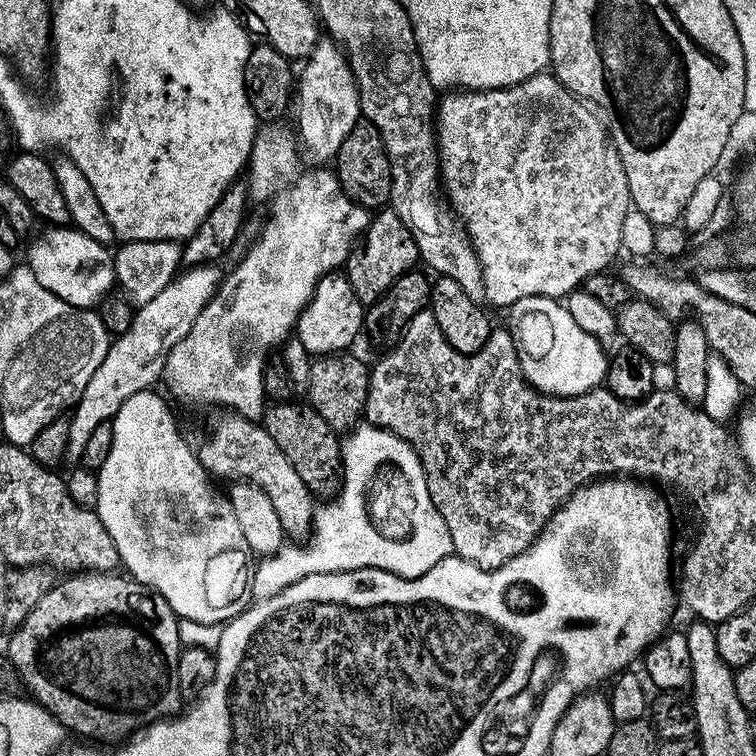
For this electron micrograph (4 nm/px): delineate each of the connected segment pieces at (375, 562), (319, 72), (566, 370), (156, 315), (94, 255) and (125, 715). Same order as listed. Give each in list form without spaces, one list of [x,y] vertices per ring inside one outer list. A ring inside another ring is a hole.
[[[360,422],[355,425],[343,437],[342,440],[342,483],[348,487],[348,498],[354,502],[360,500],[356,494],[364,486],[368,488],[368,478],[370,474],[384,462],[394,462],[400,464],[400,478],[396,482],[384,482],[384,492],[388,492],[388,520],[400,520],[400,512],[404,512],[404,496],[400,494],[400,488],[408,488],[414,484],[416,488],[416,536],[412,542],[408,542],[406,536],[396,536],[388,538],[388,544],[384,546],[356,546],[362,542],[362,538],[354,538],[350,542],[350,518],[342,518],[342,512],[338,510],[338,501],[335,498],[321,503],[315,509],[312,517],[312,529],[310,539],[305,548],[299,548],[299,543],[292,542],[281,547],[279,552],[273,556],[265,556],[255,565],[252,582],[250,585],[250,596],[253,601],[265,600],[278,594],[278,590],[286,590],[294,582],[306,578],[310,574],[319,572],[349,572],[359,568],[381,568],[387,572],[393,572],[399,576],[404,576],[408,580],[418,578],[430,570],[438,562],[442,562],[452,552],[450,542],[450,530],[446,530],[446,522],[442,522],[442,514],[434,506],[430,498],[430,490],[426,486],[426,474],[422,470],[422,462],[418,454],[402,438],[398,438],[393,432],[388,432],[384,428],[375,428],[367,422]],[[334,506],[336,510],[332,510]],[[340,542],[344,546],[340,546]]]
[[[322,38],[303,61],[302,67],[304,69],[301,72],[299,69],[298,83],[294,88],[295,135],[304,139],[303,155],[305,152],[313,160],[313,165],[324,166],[335,161],[336,152],[342,142],[346,142],[346,134],[350,134],[362,119],[360,95],[344,49],[331,38]]]
[[[550,296],[522,298],[510,309],[510,331],[520,349],[525,381],[548,396],[577,396],[601,387],[608,372],[609,353],[605,345],[574,322],[565,305]]]
[[[211,263],[189,267],[168,283],[162,294],[133,311],[130,326],[109,343],[106,358],[102,358],[102,366],[94,370],[94,378],[90,378],[86,390],[82,390],[82,398],[78,398],[76,407],[71,409],[70,446],[66,446],[69,461],[79,462],[92,431],[102,426],[102,422],[116,416],[126,398],[149,391],[155,385],[152,383],[163,377],[170,350],[174,350],[174,346],[178,346],[178,342],[190,334],[194,318],[202,314],[206,302],[210,302],[216,293],[221,279],[222,272]]]
[[[52,226],[44,232],[28,248],[26,266],[62,302],[70,302],[70,306],[95,309],[105,296],[113,291],[116,275],[112,265],[113,253],[94,238],[82,234],[71,226]]]
[[[112,570],[107,572],[83,571],[61,579],[44,595],[42,602],[38,602],[38,606],[34,606],[34,610],[30,610],[30,614],[26,614],[26,622],[22,622],[20,627],[9,635],[12,637],[9,638],[8,649],[6,649],[8,661],[14,666],[19,683],[28,687],[27,695],[43,706],[69,733],[77,732],[80,736],[89,736],[92,739],[89,741],[92,742],[100,742],[96,740],[127,741],[129,737],[147,728],[148,725],[177,715],[182,708],[180,705],[182,697],[178,686],[178,662],[182,645],[178,634],[177,614],[166,602],[166,598],[162,598],[162,594],[133,580],[131,575],[116,575],[120,574]]]

